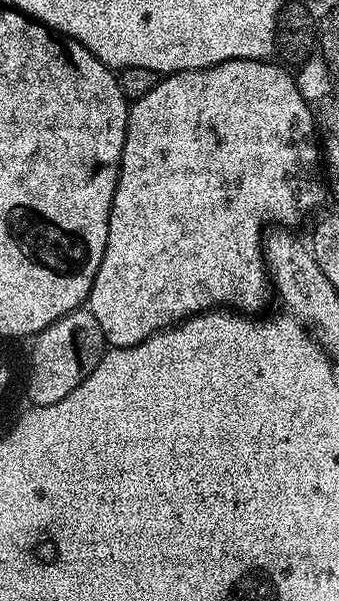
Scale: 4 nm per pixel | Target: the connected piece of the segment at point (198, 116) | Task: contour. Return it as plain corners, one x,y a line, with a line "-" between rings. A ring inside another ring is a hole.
230,59
217,65
211,65
205,69
191,69
181,73
170,73
161,76
160,82
154,87
154,91
142,95
142,99
131,102
128,111
128,126
126,127
126,139
122,147
120,156
120,174
116,180
116,190
112,200
112,214
108,220
108,238
106,239
106,251
102,255
102,263
98,267
98,275
94,275
94,287
90,291
86,302
86,308
89,313
94,315
94,319
100,328
101,338
108,341
110,346
117,349
128,349
132,345
140,345
143,341
148,341
155,333
163,333
164,330
179,326
181,321
187,321
190,317
197,317
200,313
219,310
221,307
231,307
244,315
256,315
260,308
268,301
268,287
270,291
270,274
269,268
265,262
264,240
259,236
261,222
268,220
295,220
304,212
304,209
312,208
317,201
321,199
321,188
317,180
317,163
316,163
316,145
313,145
314,138
318,135
317,124
313,117
311,104
305,101
304,96
300,93
300,87
297,78
285,66
279,63
273,63
269,60
255,61
254,59

